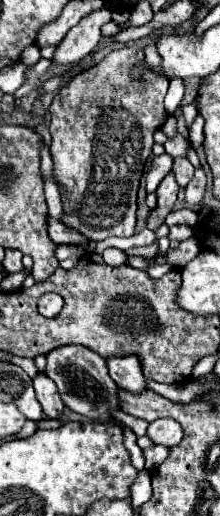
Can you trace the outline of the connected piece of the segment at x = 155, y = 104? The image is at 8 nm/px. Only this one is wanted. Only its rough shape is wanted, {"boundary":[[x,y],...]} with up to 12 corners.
{"boundary":[[130,45],[50,105],[62,223],[130,237],[168,79]]}

